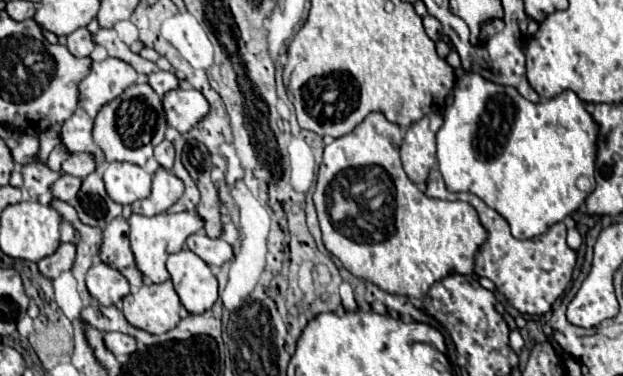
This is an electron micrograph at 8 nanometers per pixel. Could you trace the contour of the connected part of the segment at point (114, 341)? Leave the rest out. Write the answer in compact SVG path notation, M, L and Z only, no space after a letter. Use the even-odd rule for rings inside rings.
M106 333L106 345L116 357L124 357L136 351L136 339L126 333Z

